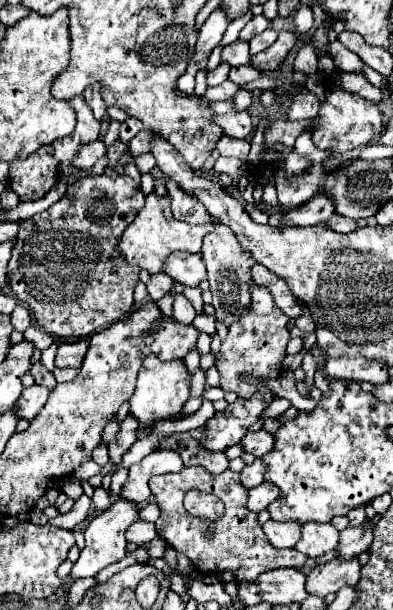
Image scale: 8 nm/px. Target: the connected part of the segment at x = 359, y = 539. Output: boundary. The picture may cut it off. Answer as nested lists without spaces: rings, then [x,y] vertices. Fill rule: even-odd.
[[[369,521],[359,527],[347,527],[345,531],[341,531],[341,539],[337,545],[337,559],[347,561],[357,557],[359,553],[367,551],[371,541],[373,541],[373,525]]]

